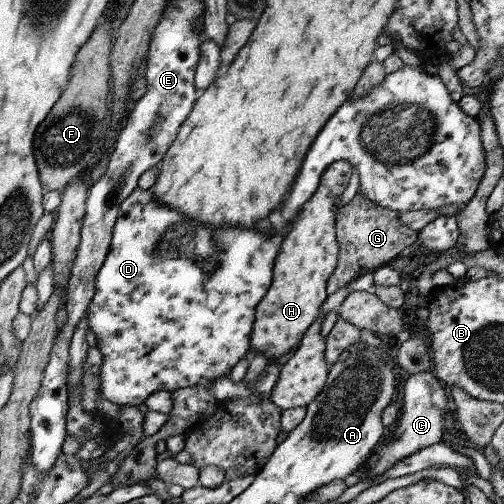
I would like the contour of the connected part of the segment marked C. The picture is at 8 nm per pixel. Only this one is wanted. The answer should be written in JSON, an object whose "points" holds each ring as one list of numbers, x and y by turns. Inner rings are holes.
{"points":[[426,371,423,373,410,375,406,382,404,382,403,406,400,410,399,420,392,431,391,441,384,443,384,440,377,446,374,453,372,453,361,471,367,471,367,477,361,479,374,479,382,474,386,474,396,463,399,463,418,452,419,450,435,445,442,440,444,436,444,416,451,409,451,400,448,394,448,388,436,378,433,371]]}

